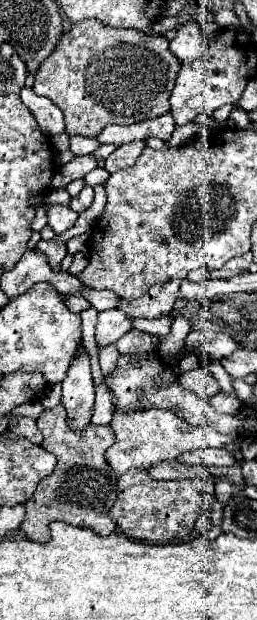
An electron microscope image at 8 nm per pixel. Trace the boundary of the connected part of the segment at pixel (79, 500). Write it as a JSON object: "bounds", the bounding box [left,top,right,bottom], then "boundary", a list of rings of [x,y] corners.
{"bounds":[20,404,116,542],"boundary":[[[62,404],[46,410],[38,418],[38,426],[44,434],[42,448],[58,458],[56,470],[40,482],[32,502],[26,502],[26,518],[20,528],[34,542],[48,542],[48,524],[62,520],[74,526],[90,528],[100,536],[108,536],[116,530],[116,522],[110,518],[110,508],[116,502],[116,474],[104,462],[104,452],[112,446],[112,428],[90,424],[84,432],[74,432],[66,422],[66,410]]]}

